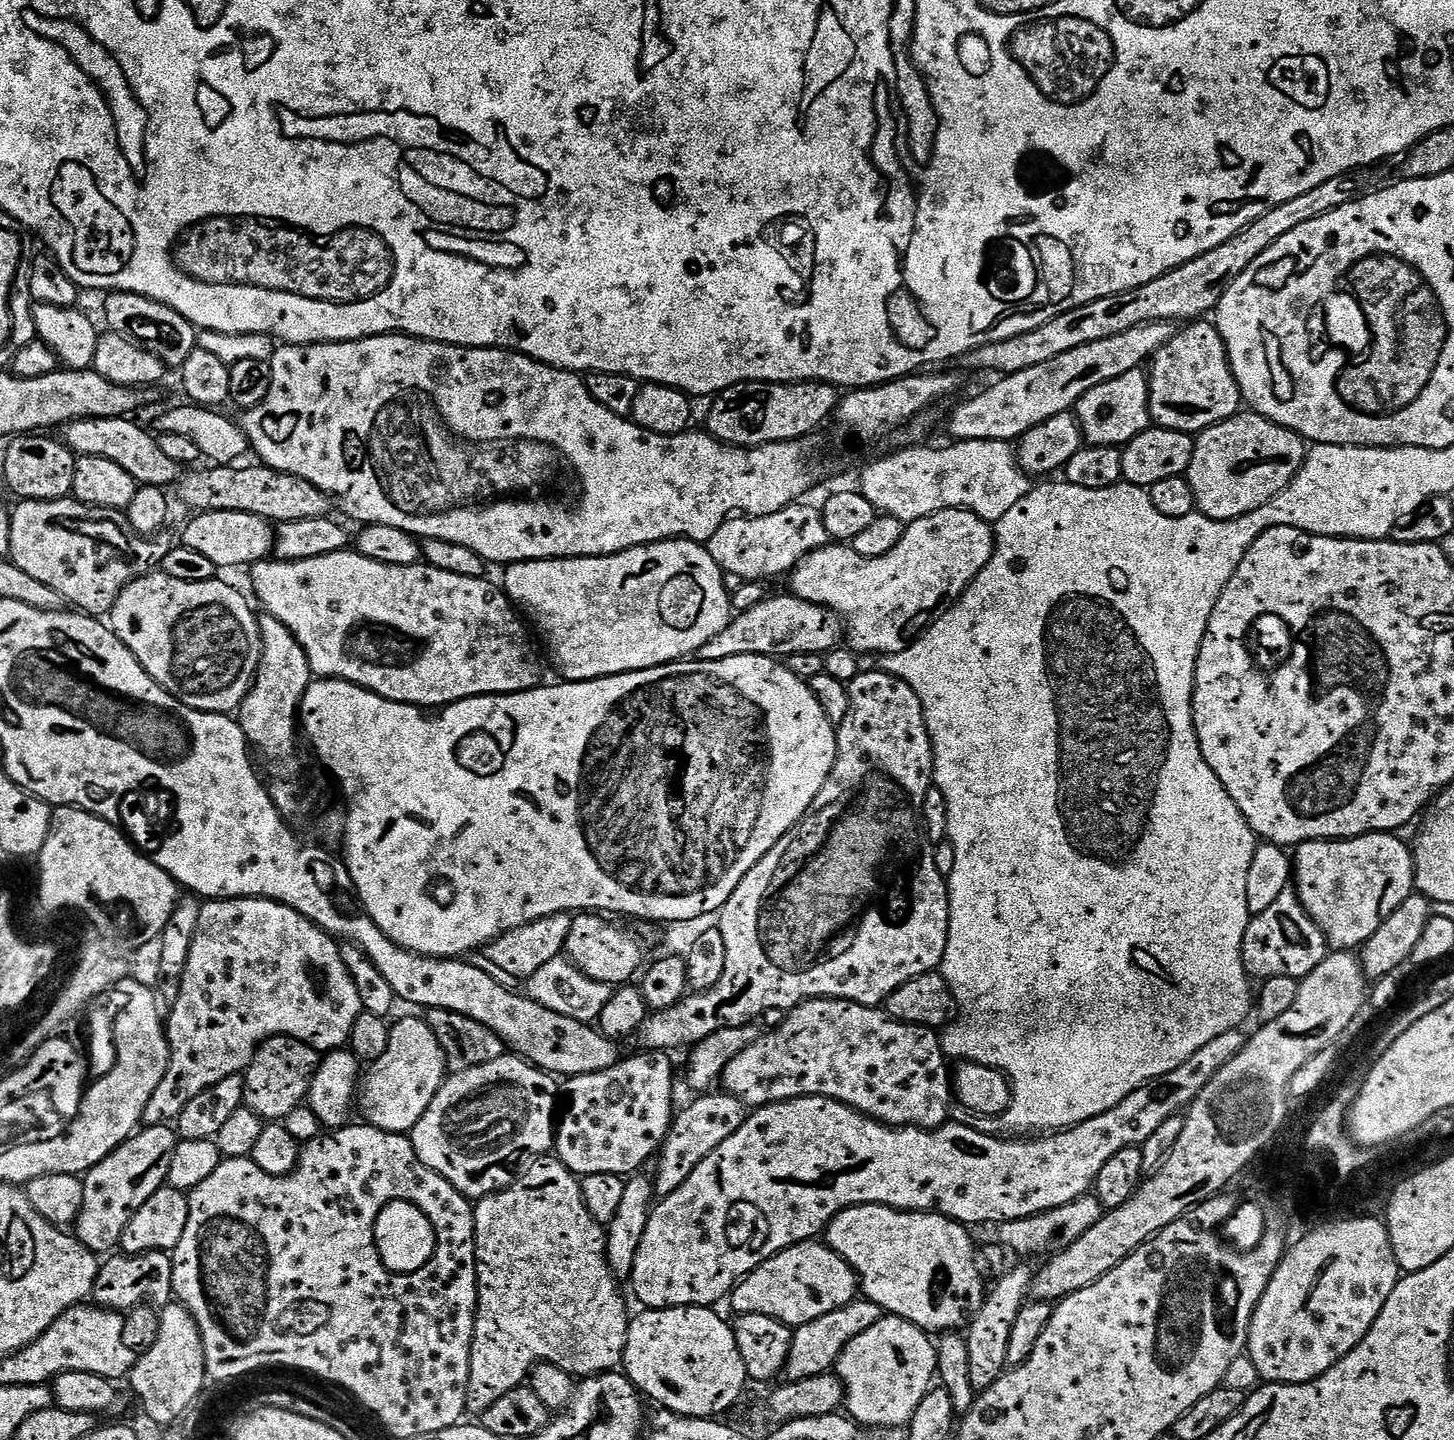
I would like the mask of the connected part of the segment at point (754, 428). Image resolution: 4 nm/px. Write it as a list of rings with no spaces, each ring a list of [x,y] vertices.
[[[751,380],[748,384],[736,384],[719,393],[712,401],[710,418],[706,428],[711,435],[724,444],[735,444],[737,448],[757,448],[763,444],[804,440],[815,428],[829,423],[838,403],[837,389],[819,380],[798,380],[795,384],[767,384],[761,380]]]

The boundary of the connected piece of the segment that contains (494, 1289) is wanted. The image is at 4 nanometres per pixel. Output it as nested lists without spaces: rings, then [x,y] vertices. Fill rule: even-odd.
[[[555,1155],[539,1156],[532,1161],[508,1188],[494,1192],[491,1196],[481,1196],[475,1201],[476,1213],[476,1287],[480,1290],[480,1298],[476,1306],[476,1325],[474,1326],[474,1342],[470,1354],[470,1382],[466,1390],[466,1409],[469,1413],[482,1414],[502,1398],[510,1390],[521,1387],[527,1381],[531,1371],[537,1364],[553,1364],[566,1370],[573,1378],[599,1376],[601,1372],[611,1372],[621,1367],[624,1358],[624,1347],[628,1337],[630,1311],[624,1296],[620,1293],[621,1281],[613,1274],[606,1258],[605,1225],[592,1217],[586,1210],[586,1202],[582,1198],[580,1180]]]

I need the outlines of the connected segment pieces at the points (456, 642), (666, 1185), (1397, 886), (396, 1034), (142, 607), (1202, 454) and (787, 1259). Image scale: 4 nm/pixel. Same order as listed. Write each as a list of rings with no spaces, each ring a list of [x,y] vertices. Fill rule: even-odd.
[[[355,550],[322,554],[318,558],[306,558],[305,560],[269,558],[251,565],[250,572],[252,572],[252,588],[256,591],[261,606],[264,607],[263,611],[267,615],[278,618],[278,622],[282,622],[282,626],[286,626],[286,630],[290,630],[290,634],[294,634],[294,638],[298,638],[302,650],[306,650],[306,658],[317,677],[345,680],[351,684],[368,688],[374,694],[387,700],[417,706],[425,706],[424,704],[447,706],[457,704],[459,700],[465,700],[465,698],[506,696],[509,692],[525,692],[531,688],[541,687],[540,656],[532,649],[532,640],[528,637],[529,629],[526,627],[521,613],[508,599],[508,593],[504,591],[503,587],[496,585],[495,588],[488,578],[479,576],[466,578],[462,574],[446,574],[446,570],[431,568],[427,562],[410,566],[390,566],[386,562],[374,562],[374,558],[366,558]]]
[[[716,1090],[711,1094],[700,1094],[695,1097],[689,1108],[684,1108],[675,1113],[672,1121],[672,1131],[664,1140],[664,1147],[658,1153],[658,1159],[655,1161],[656,1172],[654,1171],[654,1192],[657,1197],[663,1198],[670,1195],[734,1130],[738,1130],[748,1119],[750,1112],[743,1102],[737,1096],[731,1096],[723,1090]],[[713,1095],[713,1096],[712,1096]],[[660,1160],[660,1161],[659,1161]]]
[[[1367,832],[1364,836],[1354,836],[1350,840],[1311,840],[1305,844],[1297,844],[1294,848],[1294,891],[1299,896],[1306,914],[1315,922],[1324,932],[1324,937],[1328,939],[1328,947],[1332,950],[1356,950],[1359,949],[1373,934],[1406,902],[1406,898],[1413,895],[1414,885],[1416,882],[1416,868],[1412,864],[1412,849],[1406,843],[1399,840],[1399,835],[1390,832]]]
[[[406,1016],[396,1024],[394,1022],[390,1026],[390,1030],[390,1043],[382,1057],[373,1061],[369,1065],[370,1070],[365,1071],[358,1088],[356,1102],[359,1109],[361,1106],[364,1114],[363,1119],[367,1123],[387,1132],[408,1134],[417,1124],[418,1118],[424,1116],[430,1102],[433,1101],[444,1083],[448,1072],[447,1056],[437,1035],[430,1030],[428,1022],[423,1017]]]
[[[153,570],[146,576],[138,576],[118,594],[110,613],[110,627],[116,637],[136,655],[140,665],[150,674],[150,678],[154,678],[154,682],[158,682],[158,686],[162,686],[171,696],[199,712],[232,714],[239,709],[241,702],[244,701],[246,694],[256,681],[256,671],[260,665],[260,655],[262,654],[262,638],[260,637],[260,621],[257,613],[252,613],[247,598],[238,589],[223,584],[222,580],[217,578],[206,582],[182,582],[182,578],[170,578],[163,570]]]
[[[1251,410],[1241,411],[1229,420],[1205,428],[1195,437],[1195,442],[1186,478],[1194,490],[1196,511],[1212,520],[1242,518],[1242,514],[1250,514],[1258,510],[1258,506],[1266,506],[1270,498],[1274,498],[1296,477],[1306,455],[1306,441],[1303,436],[1286,426],[1278,426]]]
[[[803,1240],[762,1262],[730,1293],[733,1313],[766,1314],[795,1330],[830,1310],[838,1310],[857,1299],[858,1277],[846,1261],[827,1243]]]

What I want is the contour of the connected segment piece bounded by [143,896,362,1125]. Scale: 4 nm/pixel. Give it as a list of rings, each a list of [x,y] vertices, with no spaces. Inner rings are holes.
[[[243,896],[241,900],[209,900],[201,903],[198,934],[190,946],[184,977],[180,980],[172,1013],[166,1016],[168,1069],[144,1111],[143,1123],[179,1121],[182,1110],[222,1078],[247,1072],[254,1054],[271,1036],[289,1036],[327,1054],[348,1044],[362,1007],[358,989],[342,962],[340,944],[310,922],[298,910],[277,900]]]

